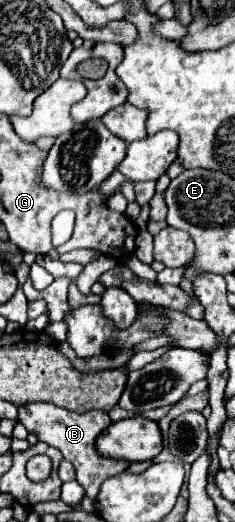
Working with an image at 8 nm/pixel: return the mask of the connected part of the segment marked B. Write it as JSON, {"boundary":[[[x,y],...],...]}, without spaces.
{"boundary":[[[33,402],[33,404],[19,406],[17,422],[21,422],[27,428],[27,432],[35,434],[41,442],[45,442],[49,446],[55,446],[63,454],[63,458],[69,460],[75,466],[77,482],[85,488],[85,494],[89,498],[97,496],[103,480],[107,480],[109,476],[115,476],[115,474],[129,468],[129,462],[105,458],[95,448],[95,440],[97,440],[99,432],[103,432],[111,424],[111,418],[109,418],[107,412],[89,410],[89,412],[79,414],[79,412],[71,412],[71,410],[65,410],[65,408],[47,404],[47,402]]]}

